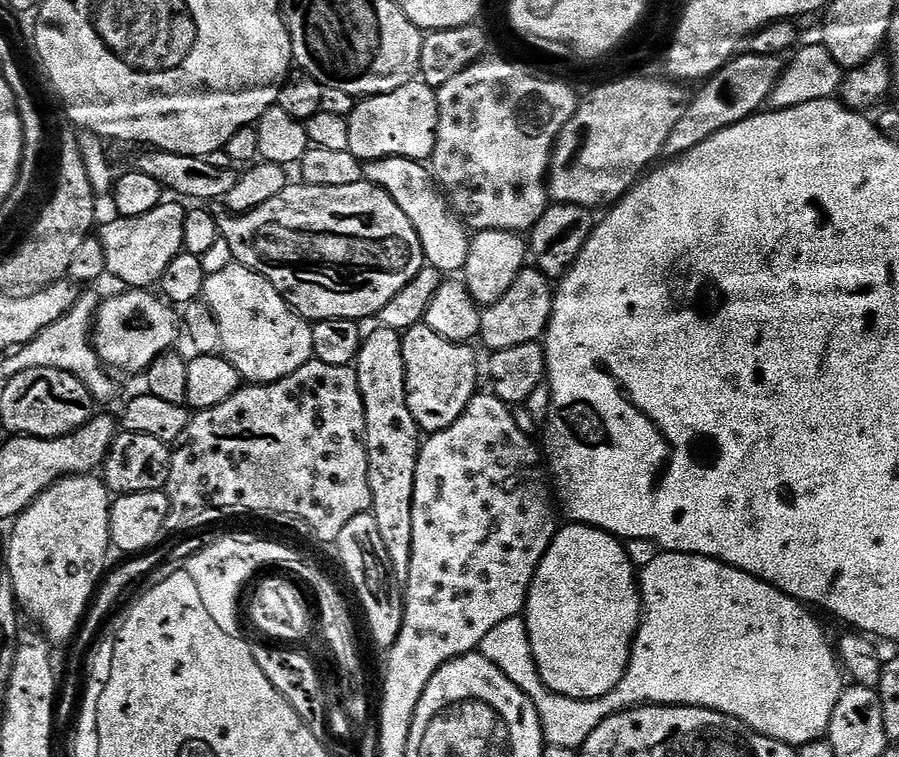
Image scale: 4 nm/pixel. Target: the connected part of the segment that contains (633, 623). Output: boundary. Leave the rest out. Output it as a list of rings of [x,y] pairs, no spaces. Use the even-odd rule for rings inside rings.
[[[568,522],[557,531],[552,538],[552,545],[546,550],[536,572],[532,575],[532,584],[528,587],[528,597],[524,599],[524,610],[522,619],[528,631],[528,646],[532,651],[532,662],[534,671],[541,684],[549,692],[556,693],[557,696],[567,696],[570,700],[596,700],[604,696],[611,690],[613,685],[624,676],[624,671],[628,665],[628,653],[633,636],[636,635],[636,627],[640,624],[640,597],[638,586],[634,577],[634,568],[628,561],[628,556],[624,553],[625,545],[609,532],[602,531],[601,528],[591,528],[588,524],[577,524]]]

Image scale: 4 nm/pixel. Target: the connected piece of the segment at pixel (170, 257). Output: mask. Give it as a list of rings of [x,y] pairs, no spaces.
[[[161,202],[157,208],[150,210],[150,214],[138,214],[137,216],[121,216],[112,218],[112,221],[100,232],[98,239],[99,251],[104,254],[103,267],[116,280],[121,280],[121,285],[132,290],[148,290],[164,277],[165,270],[174,262],[176,256],[184,252],[184,213],[185,205],[168,204]]]

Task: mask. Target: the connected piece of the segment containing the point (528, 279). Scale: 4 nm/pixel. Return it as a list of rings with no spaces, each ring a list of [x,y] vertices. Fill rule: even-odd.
[[[525,266],[514,278],[510,290],[481,311],[479,343],[484,343],[488,350],[499,350],[539,341],[544,335],[553,295],[549,277],[535,267]]]

